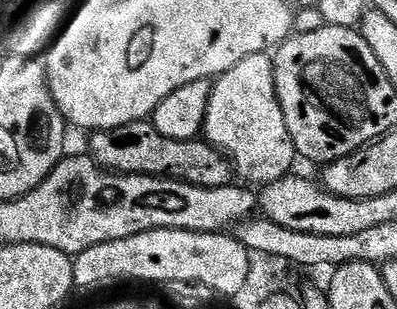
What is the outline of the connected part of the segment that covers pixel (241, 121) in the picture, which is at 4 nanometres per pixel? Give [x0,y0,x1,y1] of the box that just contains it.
[204,53,296,186]

